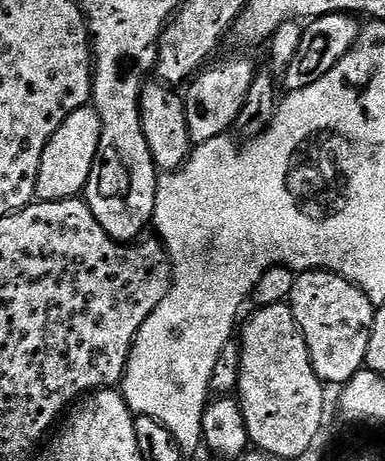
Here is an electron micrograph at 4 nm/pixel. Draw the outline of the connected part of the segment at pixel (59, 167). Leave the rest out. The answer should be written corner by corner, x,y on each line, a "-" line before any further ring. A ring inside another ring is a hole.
96,108
76,109
67,115
43,151
43,159
39,163
37,197
42,201
66,201
69,197
77,197
85,188
91,167
99,159
100,147
101,117

